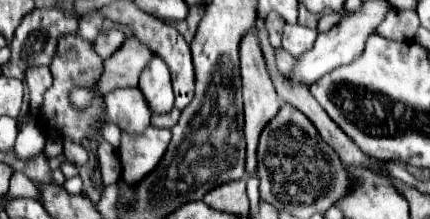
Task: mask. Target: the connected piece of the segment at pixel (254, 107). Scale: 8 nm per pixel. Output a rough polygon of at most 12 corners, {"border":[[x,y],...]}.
{"border":[[254,27],[240,43],[246,175],[258,137],[280,111]]}

